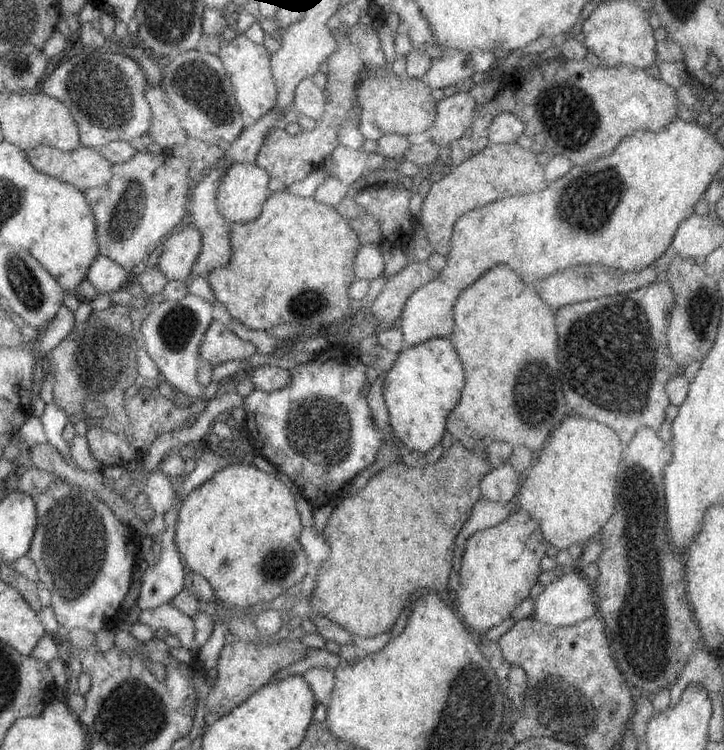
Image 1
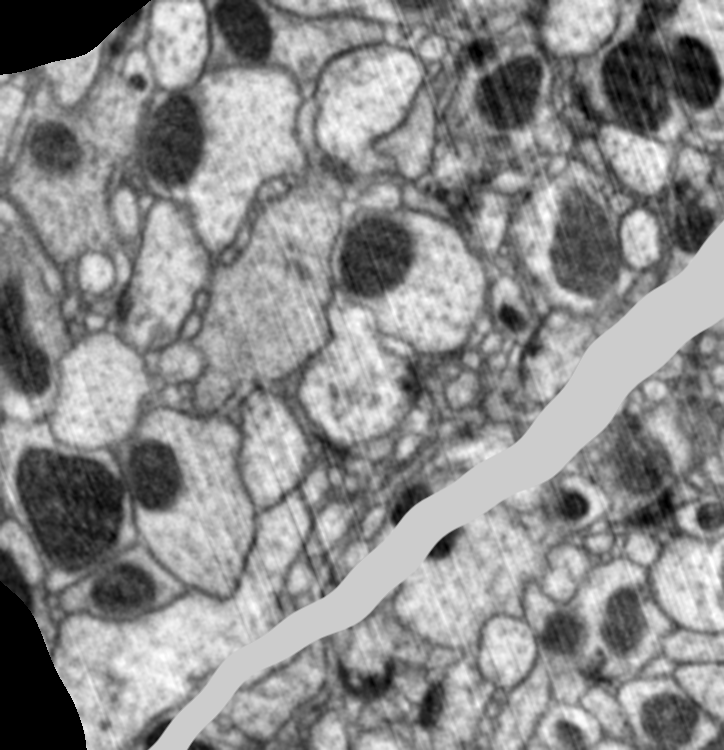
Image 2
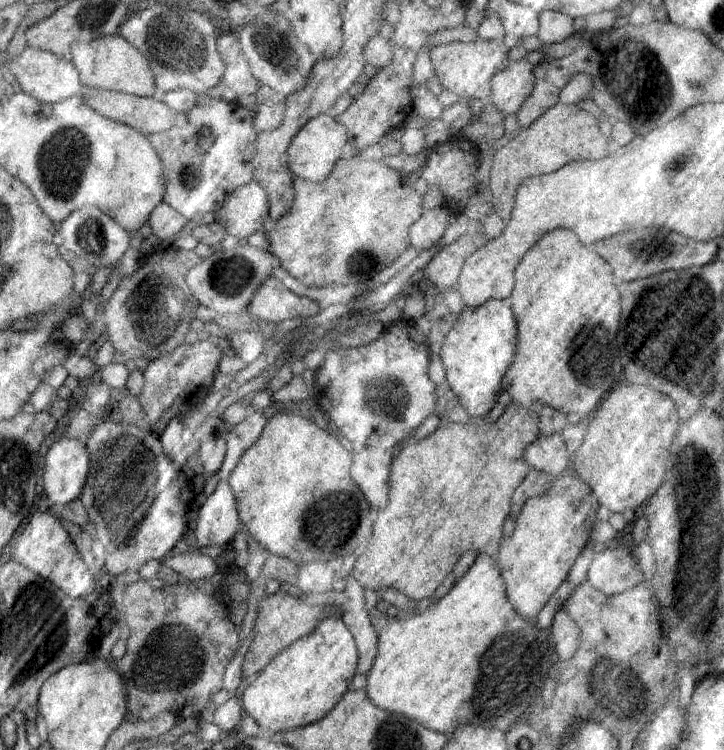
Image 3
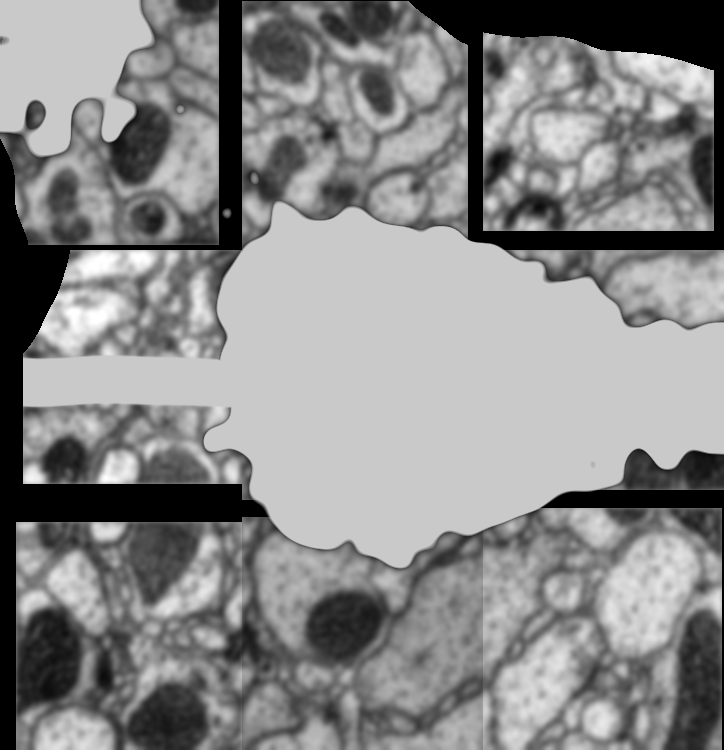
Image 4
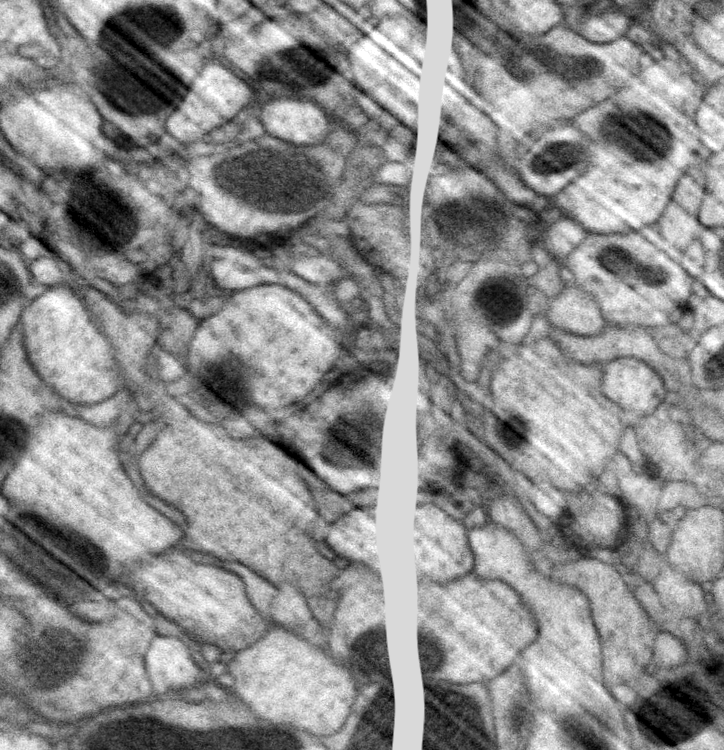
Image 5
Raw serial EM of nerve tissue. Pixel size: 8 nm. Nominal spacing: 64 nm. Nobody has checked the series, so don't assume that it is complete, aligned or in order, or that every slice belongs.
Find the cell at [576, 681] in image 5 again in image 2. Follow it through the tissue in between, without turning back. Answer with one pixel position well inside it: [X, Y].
[107, 681]

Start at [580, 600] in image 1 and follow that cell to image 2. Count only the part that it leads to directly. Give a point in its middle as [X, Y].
[96, 274]

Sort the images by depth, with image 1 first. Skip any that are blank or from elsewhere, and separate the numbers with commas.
1, 5, 3, 4, 2

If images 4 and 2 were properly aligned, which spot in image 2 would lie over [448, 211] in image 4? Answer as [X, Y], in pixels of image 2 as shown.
[457, 669]

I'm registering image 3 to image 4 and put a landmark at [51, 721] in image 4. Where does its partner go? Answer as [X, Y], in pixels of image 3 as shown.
[51, 687]

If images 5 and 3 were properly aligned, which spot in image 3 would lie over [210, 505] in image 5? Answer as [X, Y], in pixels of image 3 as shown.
[455, 527]

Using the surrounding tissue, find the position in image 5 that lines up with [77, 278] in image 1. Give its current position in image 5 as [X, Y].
[562, 211]

